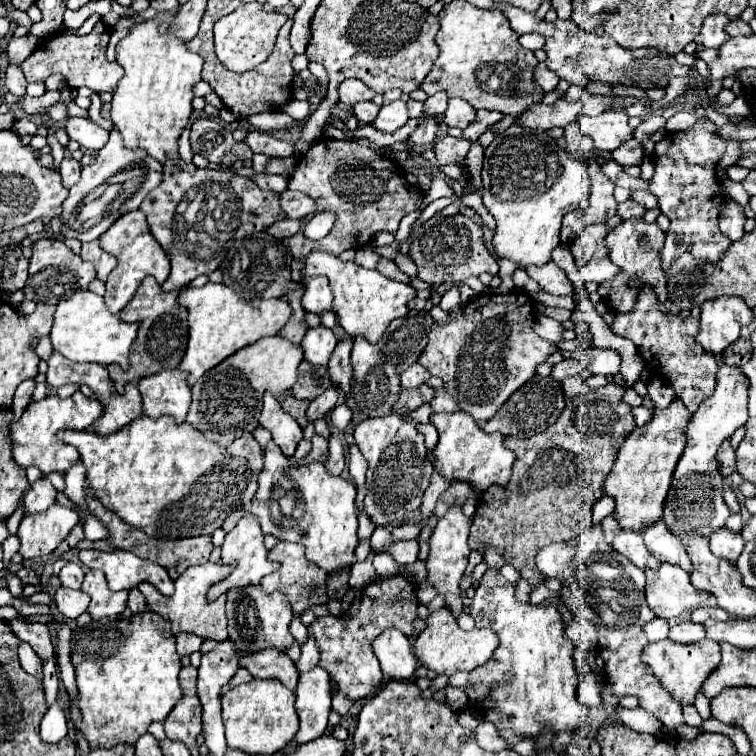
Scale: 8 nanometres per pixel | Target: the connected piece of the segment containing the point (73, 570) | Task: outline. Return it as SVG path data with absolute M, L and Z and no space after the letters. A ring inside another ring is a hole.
M68 562L68 564L58 572L58 578L60 578L60 584L62 584L62 586L78 590L78 588L82 586L82 580L84 580L84 570L82 570L80 564Z

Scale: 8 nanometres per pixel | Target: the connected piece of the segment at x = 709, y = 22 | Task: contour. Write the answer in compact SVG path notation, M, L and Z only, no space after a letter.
M706 16L702 24L702 32L694 38L694 42L704 48L720 48L730 38L726 36L726 30L724 30L726 24L728 20L724 16Z

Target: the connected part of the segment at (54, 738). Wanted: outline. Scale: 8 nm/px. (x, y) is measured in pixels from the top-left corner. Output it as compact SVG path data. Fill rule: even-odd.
M56 700L54 706L44 714L42 726L40 726L40 736L48 744L58 744L68 732L68 722L66 722L66 712L62 708L62 702Z

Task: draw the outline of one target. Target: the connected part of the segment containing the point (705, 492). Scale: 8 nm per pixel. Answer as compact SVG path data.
M722 366L718 372L718 386L710 398L706 398L698 412L692 414L686 426L686 448L676 464L672 474L672 484L664 502L664 512L670 510L674 516L692 516L694 520L710 520L710 530L718 530L724 526L730 510L722 498L724 478L720 474L720 466L716 462L716 450L720 444L730 438L736 428L744 426L748 420L748 384L746 376L738 372L734 366Z

